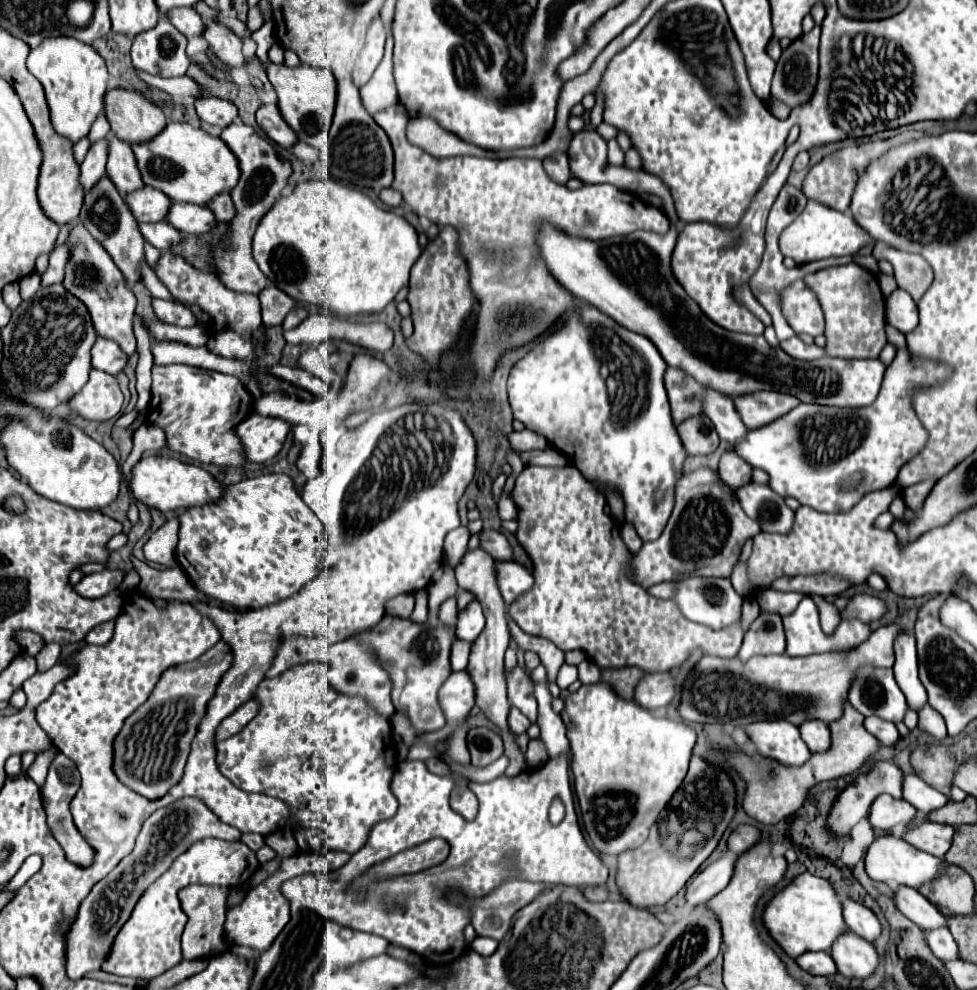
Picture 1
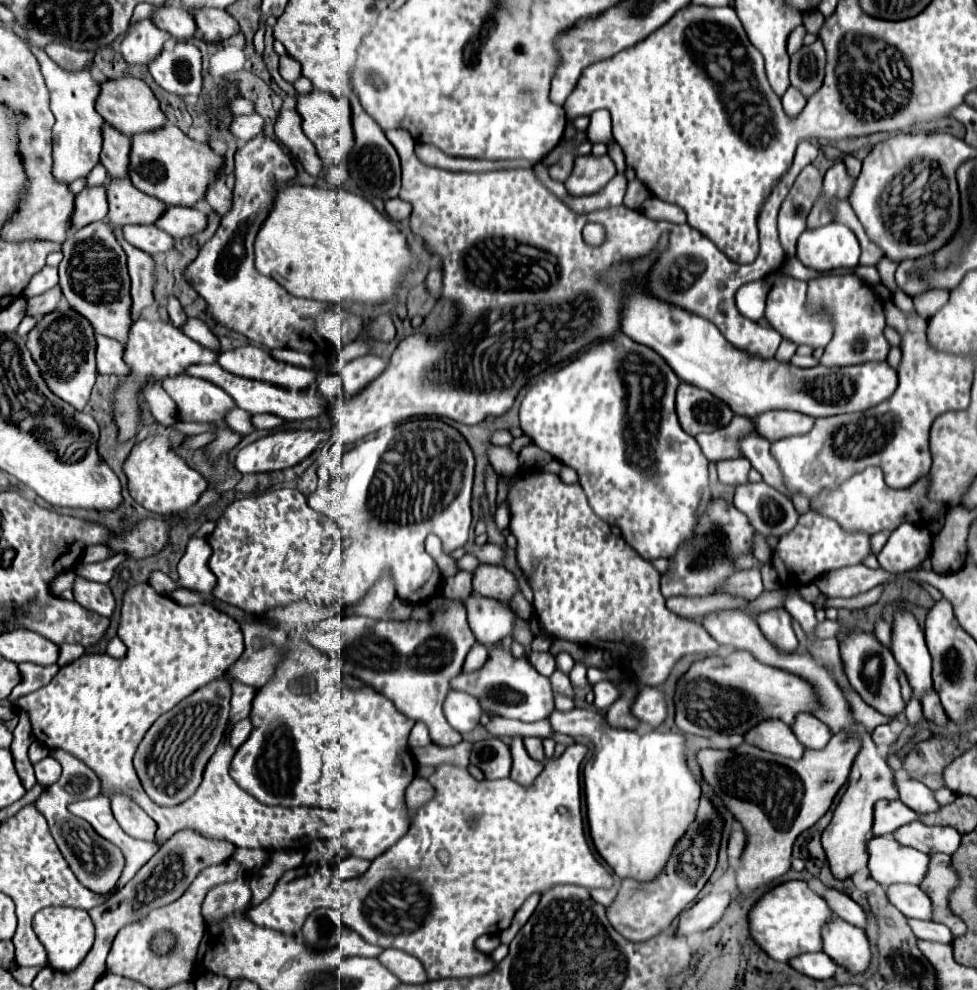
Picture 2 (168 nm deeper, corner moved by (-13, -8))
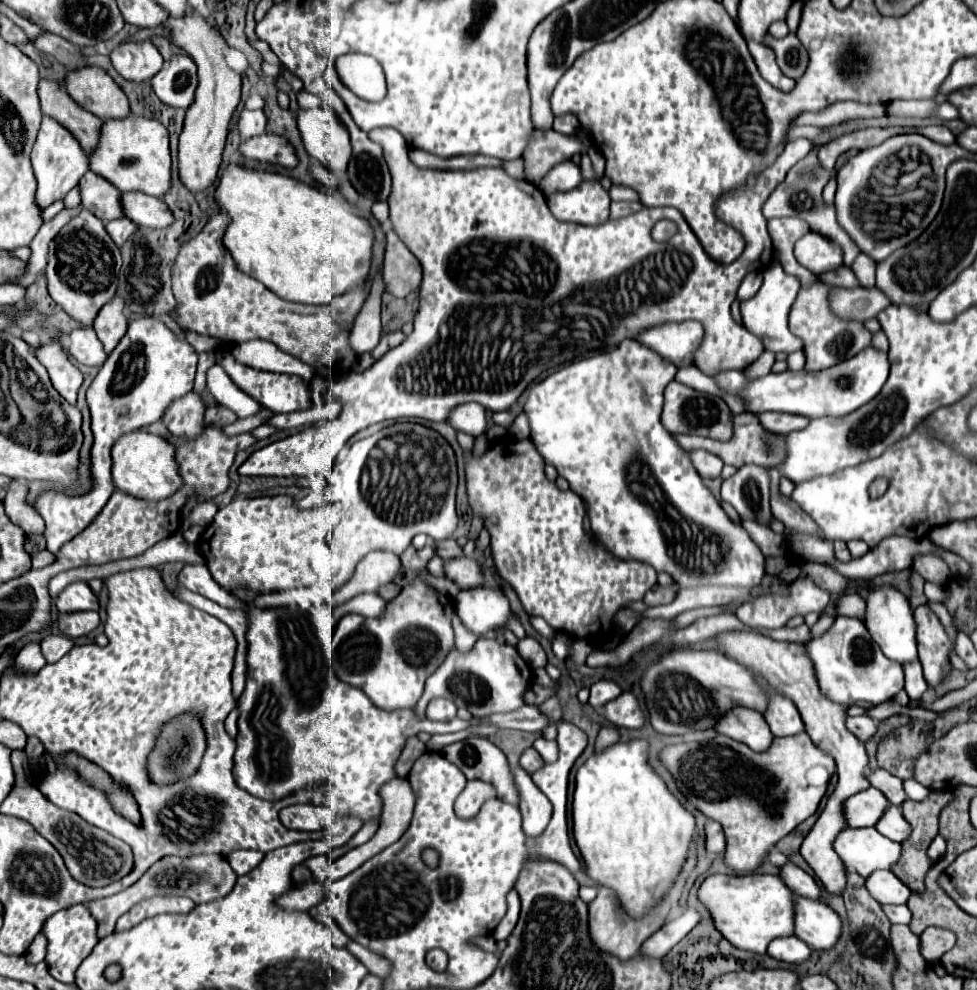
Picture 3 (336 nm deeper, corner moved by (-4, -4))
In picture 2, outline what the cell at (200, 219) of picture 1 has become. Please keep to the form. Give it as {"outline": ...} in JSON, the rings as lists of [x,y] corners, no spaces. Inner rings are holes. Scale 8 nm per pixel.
{"outline":[[[167,205],[165,213],[159,217],[159,221],[155,221],[155,225],[169,233],[171,237],[181,239],[203,231],[207,225],[207,215],[195,207]]]}

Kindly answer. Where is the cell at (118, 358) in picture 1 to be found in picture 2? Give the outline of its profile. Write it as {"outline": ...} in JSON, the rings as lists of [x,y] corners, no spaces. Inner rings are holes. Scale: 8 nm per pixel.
{"outline":[[[95,335],[95,339],[97,339],[97,371],[103,375],[125,377],[129,369],[123,361],[123,345],[103,335]]]}

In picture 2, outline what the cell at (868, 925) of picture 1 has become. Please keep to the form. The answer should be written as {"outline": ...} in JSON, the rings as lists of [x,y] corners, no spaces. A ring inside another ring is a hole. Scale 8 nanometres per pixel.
{"outline":[[[827,887],[825,893],[823,893],[823,899],[827,901],[829,909],[837,917],[841,917],[841,919],[845,919],[845,921],[849,921],[849,923],[859,925],[861,929],[865,929],[865,913],[863,913],[863,909],[849,895],[845,895],[845,893],[837,891],[837,889]]]}

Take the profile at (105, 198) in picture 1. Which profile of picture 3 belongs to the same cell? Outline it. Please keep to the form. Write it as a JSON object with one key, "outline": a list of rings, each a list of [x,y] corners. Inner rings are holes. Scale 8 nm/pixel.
{"outline":[[[114,297],[108,305],[100,309],[94,321],[94,331],[98,333],[98,339],[106,345],[106,353],[112,353],[112,349],[126,333],[128,317],[124,315],[124,307],[126,303],[122,301],[122,297]]]}

